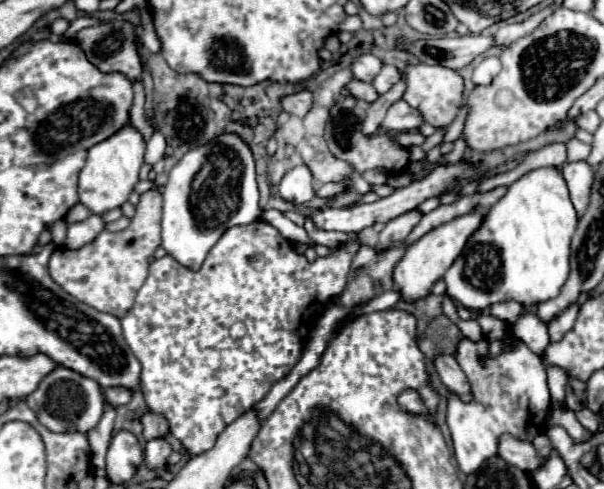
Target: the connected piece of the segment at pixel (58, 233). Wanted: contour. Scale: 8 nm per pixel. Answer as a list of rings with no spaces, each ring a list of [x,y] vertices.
[[[65,220],[55,222],[55,226],[51,226],[49,232],[51,232],[51,236],[53,236],[53,242],[55,242],[57,246],[61,246],[61,244],[65,242],[65,236],[67,236],[67,222],[65,222]]]

